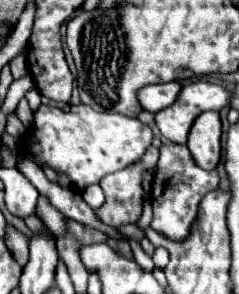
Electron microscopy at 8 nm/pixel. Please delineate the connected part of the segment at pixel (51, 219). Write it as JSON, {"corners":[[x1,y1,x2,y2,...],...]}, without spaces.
{"corners":[[40,197,40,199,38,199,36,215,44,221,44,225,46,225,56,237,66,231,66,227,64,227,64,215,62,215,60,211,56,211,56,209,48,203,46,197]]}

